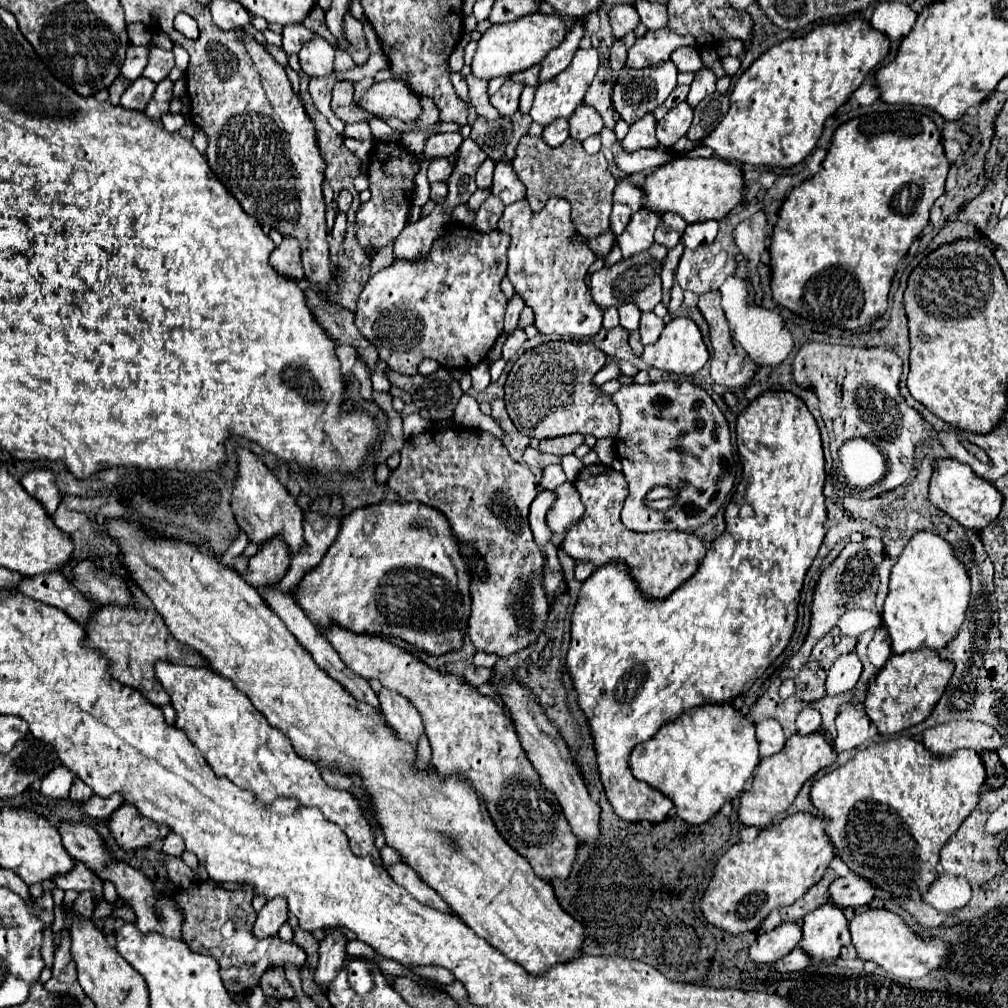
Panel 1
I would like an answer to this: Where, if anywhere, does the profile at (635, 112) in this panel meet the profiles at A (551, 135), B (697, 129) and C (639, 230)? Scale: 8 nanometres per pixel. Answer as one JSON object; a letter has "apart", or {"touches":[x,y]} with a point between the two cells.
{"A":"apart","B":"apart","C":"apart"}

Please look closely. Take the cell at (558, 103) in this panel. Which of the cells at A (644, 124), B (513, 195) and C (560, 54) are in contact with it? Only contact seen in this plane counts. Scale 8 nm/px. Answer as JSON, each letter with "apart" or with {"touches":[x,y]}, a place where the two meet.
{"A":"apart","B":"apart","C":{"touches":[562,70]}}

